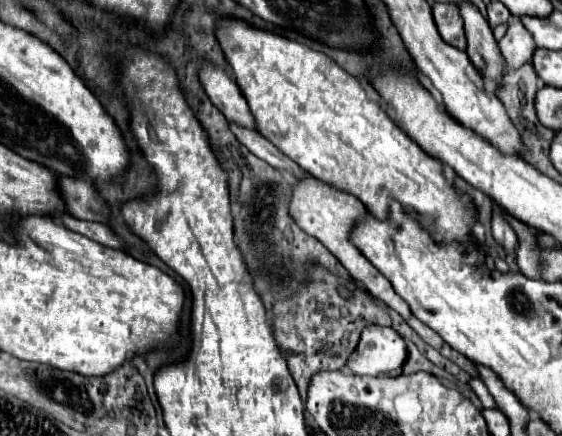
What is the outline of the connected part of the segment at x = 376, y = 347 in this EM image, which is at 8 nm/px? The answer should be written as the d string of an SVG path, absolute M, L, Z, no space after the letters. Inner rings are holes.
M366 327L356 353L348 361L354 375L386 375L406 361L406 343L390 327Z

